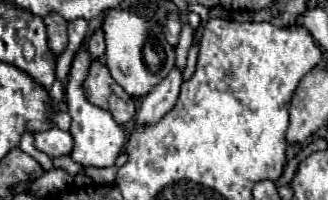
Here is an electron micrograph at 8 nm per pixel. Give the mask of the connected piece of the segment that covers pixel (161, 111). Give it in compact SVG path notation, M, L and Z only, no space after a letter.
M174 67L166 79L162 79L142 101L140 111L136 115L136 123L146 125L146 123L156 123L160 121L174 105L180 93L182 85L182 73L178 67Z

